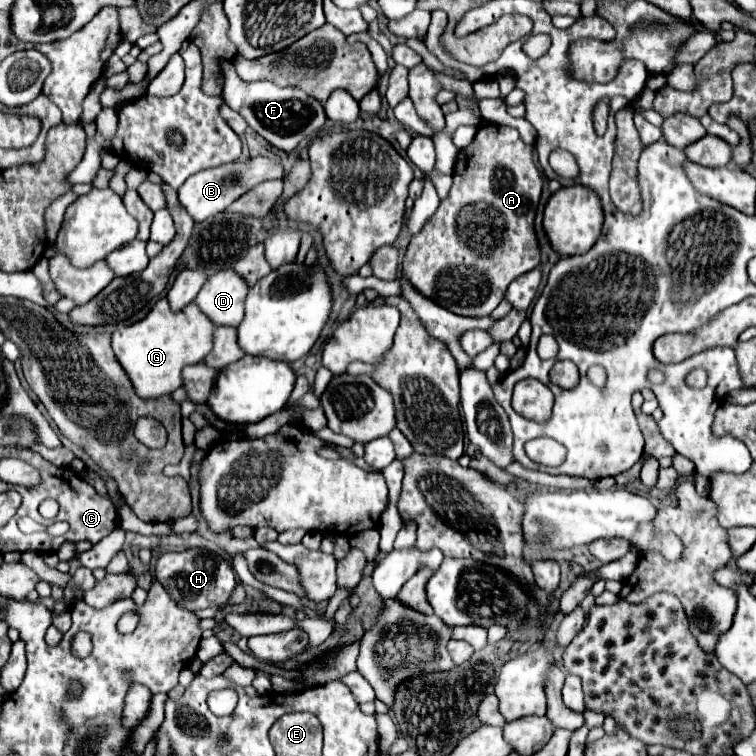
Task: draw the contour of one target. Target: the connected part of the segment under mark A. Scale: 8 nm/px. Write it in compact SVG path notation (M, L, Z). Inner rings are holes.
M482 124L472 144L462 148L454 166L454 182L448 196L440 202L434 218L410 240L402 260L402 276L438 306L462 314L490 314L506 294L512 280L540 266L540 244L534 230L536 208L542 194L542 174L534 164L534 146L524 144L516 128Z

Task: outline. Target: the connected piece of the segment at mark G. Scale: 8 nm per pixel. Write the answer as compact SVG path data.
M160 298L144 320L132 326L122 326L112 334L114 354L134 382L134 388L138 388L140 396L172 394L184 384L184 366L202 362L210 354L212 346L214 322L210 322L210 318L206 318L194 302L184 310L174 312L166 298Z

